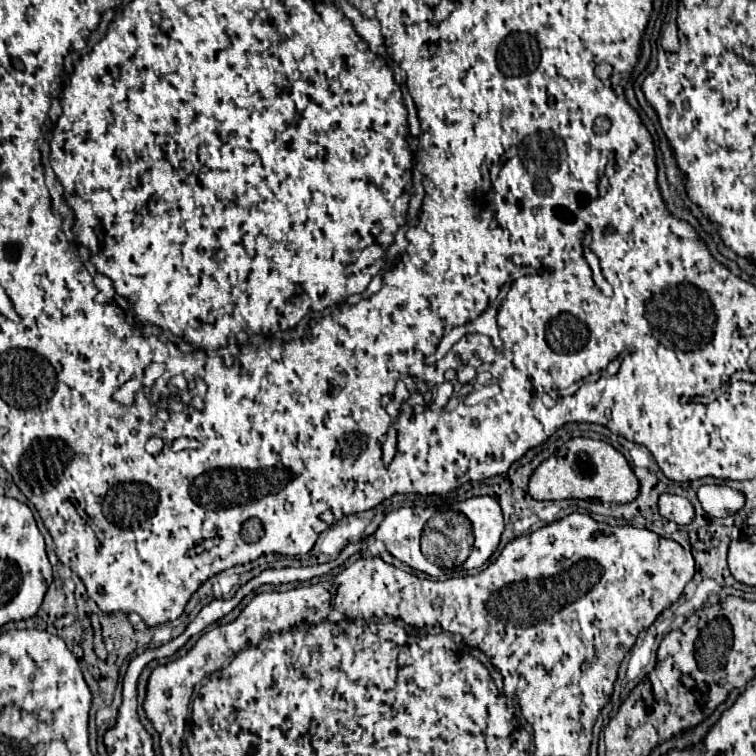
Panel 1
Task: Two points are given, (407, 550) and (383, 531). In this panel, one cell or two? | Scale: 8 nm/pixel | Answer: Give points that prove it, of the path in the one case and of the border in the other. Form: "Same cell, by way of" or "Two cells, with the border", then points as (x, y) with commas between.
Same cell, by way of (394, 544)

